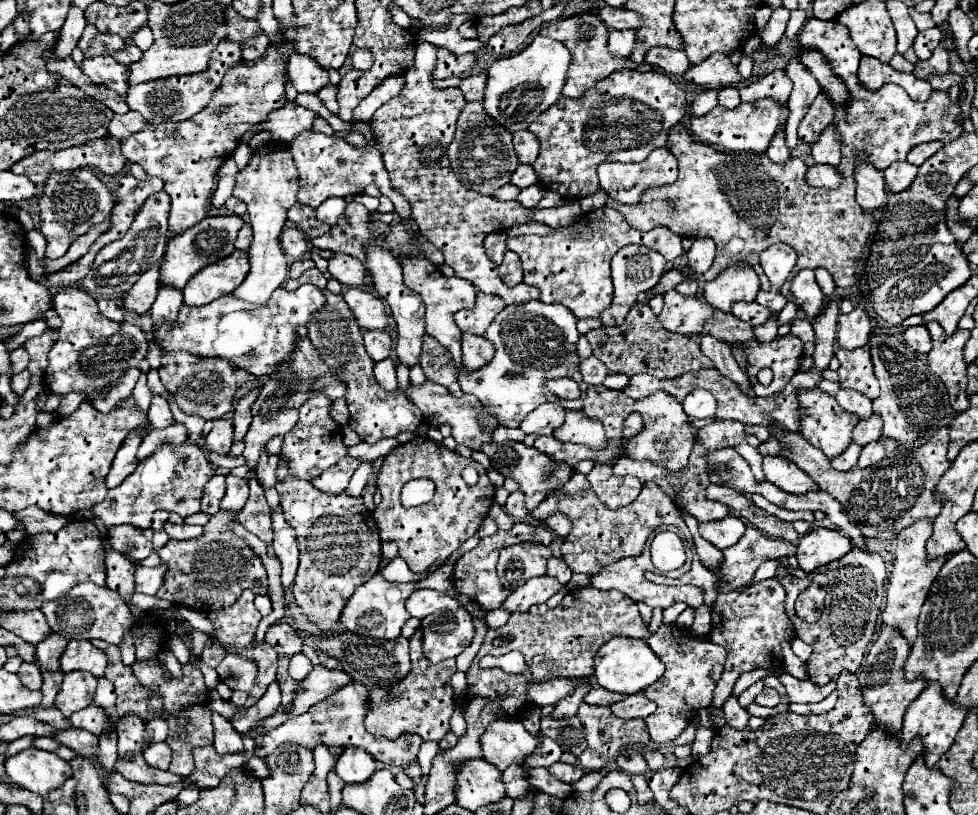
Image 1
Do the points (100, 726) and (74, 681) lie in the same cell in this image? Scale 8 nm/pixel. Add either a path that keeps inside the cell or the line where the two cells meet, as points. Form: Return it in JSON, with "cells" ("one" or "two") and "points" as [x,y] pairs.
{"cells":"two","points":[[69,719],[75,712],[83,710],[83,708],[87,708],[87,706],[90,706],[92,703],[94,703]]}

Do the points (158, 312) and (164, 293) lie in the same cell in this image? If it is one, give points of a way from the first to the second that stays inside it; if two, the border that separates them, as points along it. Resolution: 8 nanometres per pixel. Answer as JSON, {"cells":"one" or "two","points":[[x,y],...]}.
{"cells":"one","points":[[164,303]]}

